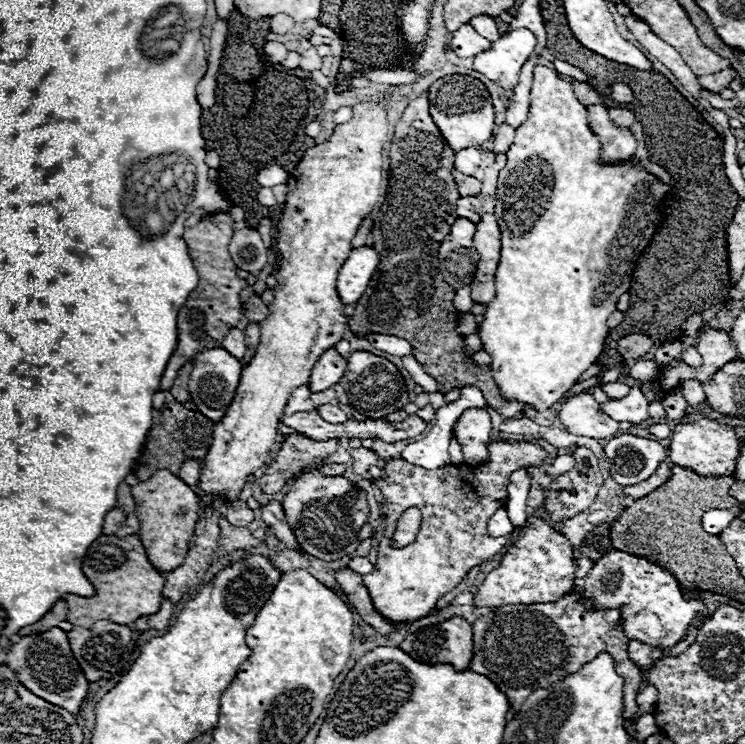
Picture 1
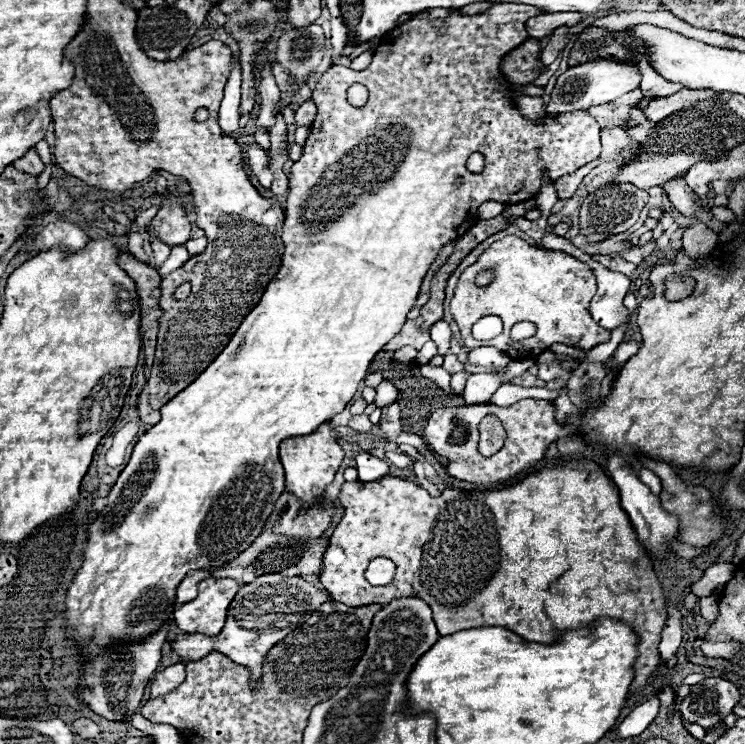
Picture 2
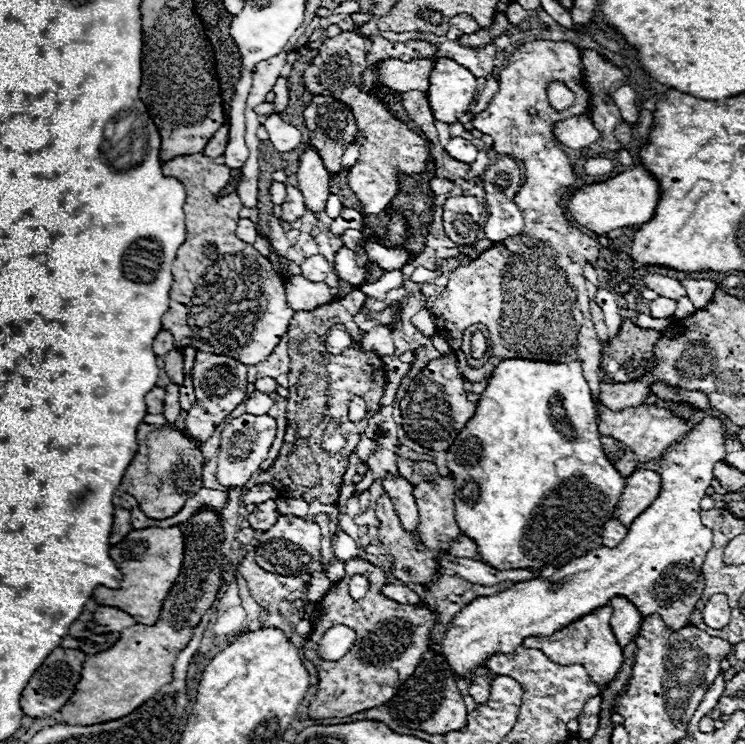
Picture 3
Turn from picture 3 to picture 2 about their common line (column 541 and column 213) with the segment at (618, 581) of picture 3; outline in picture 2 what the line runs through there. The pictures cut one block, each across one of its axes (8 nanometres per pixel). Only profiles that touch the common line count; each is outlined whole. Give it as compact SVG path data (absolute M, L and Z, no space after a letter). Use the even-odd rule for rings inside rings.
M208 578L198 584L196 600L182 604L174 612L174 620L184 634L220 634L226 622L226 610L238 592L238 584L230 578Z

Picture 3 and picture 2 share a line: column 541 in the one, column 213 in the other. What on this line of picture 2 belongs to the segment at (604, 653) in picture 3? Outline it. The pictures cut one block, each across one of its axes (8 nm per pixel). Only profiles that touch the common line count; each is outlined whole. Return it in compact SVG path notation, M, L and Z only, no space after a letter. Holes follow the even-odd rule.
M264 574L256 582L246 584L238 590L230 604L226 624L218 636L182 634L172 640L172 648L182 656L182 660L198 660L214 650L222 652L232 662L246 666L252 672L252 678L260 678L260 668L266 652L286 634L296 630L296 626L302 626L302 622L308 620L312 612L328 600L330 596L326 590L318 590L298 576L284 578L278 574Z

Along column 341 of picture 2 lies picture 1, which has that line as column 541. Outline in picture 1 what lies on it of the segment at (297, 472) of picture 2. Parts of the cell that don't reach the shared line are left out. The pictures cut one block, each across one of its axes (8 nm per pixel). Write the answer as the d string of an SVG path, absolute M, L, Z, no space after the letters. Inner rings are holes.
M494 442L488 444L488 460L478 466L442 466L440 470L424 470L412 466L402 458L388 460L384 466L384 478L374 478L374 486L384 496L384 514L388 526L386 540L378 542L378 562L370 574L364 574L364 586L372 594L372 602L380 614L392 622L408 622L422 618L428 610L436 608L438 598L452 592L462 578L490 556L498 554L512 542L514 534L504 538L488 536L488 518L508 500L510 474L548 462L548 452L530 442ZM408 508L422 512L422 524L416 540L404 548L392 548L390 536L400 514Z

